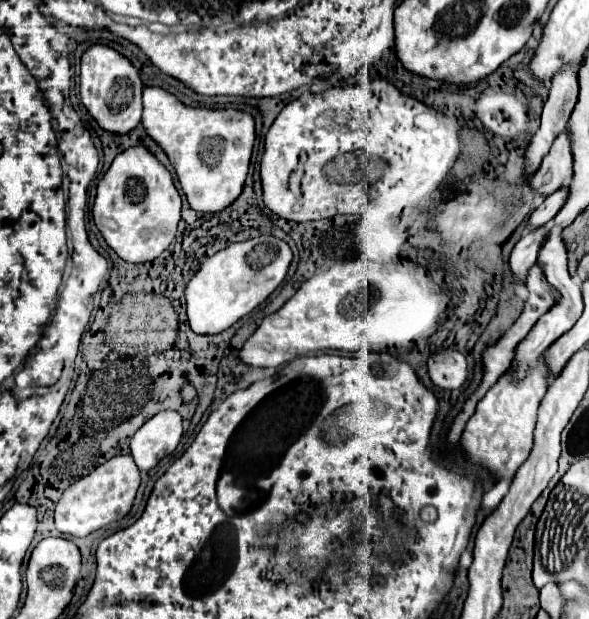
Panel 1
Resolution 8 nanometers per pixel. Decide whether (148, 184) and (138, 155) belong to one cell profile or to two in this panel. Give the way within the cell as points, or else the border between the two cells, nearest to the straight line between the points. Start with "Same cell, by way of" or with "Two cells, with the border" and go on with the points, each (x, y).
Same cell, by way of (149, 169)

